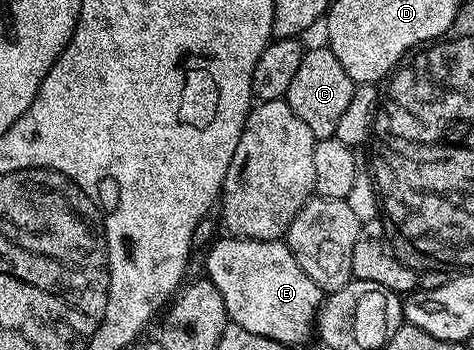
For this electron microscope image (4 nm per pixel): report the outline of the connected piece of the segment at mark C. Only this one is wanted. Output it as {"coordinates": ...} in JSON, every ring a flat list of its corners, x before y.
{"coordinates":[[320,44,316,50,308,49,301,60,301,68,297,68,297,76,293,76,293,84,289,84,289,92,285,101,313,132,316,140,335,137,337,120,345,113,349,100,353,100,356,83,341,68,341,60,333,56,333,52,326,45]]}

